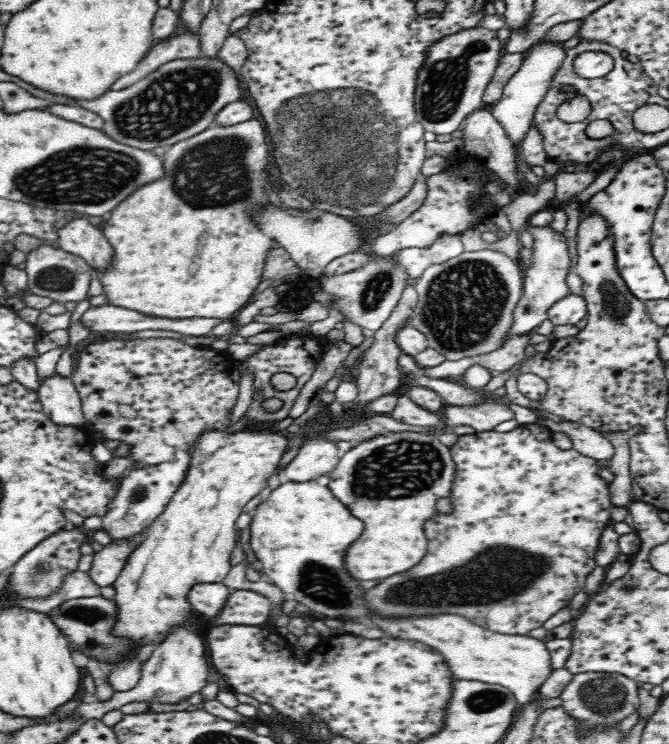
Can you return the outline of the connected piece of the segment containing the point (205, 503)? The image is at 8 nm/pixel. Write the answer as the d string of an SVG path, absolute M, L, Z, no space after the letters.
M242 429L241 431L230 432L220 432L219 430L210 430L202 436L201 440L198 442L196 450L192 452L192 458L190 460L190 466L188 466L187 477L184 478L184 482L180 485L180 488L172 496L172 500L166 505L164 512L152 521L152 524L146 528L146 538L141 542L140 546L136 548L130 554L128 562L124 564L120 576L116 579L116 582L112 584L116 589L116 594L114 599L116 599L116 605L120 605L120 610L118 610L118 622L116 622L116 628L114 628L114 633L116 635L126 635L126 637L132 637L138 641L139 646L149 645L151 642L156 642L157 644L162 642L166 636L168 629L171 629L172 625L176 623L186 623L190 627L197 629L199 633L206 632L208 630L206 618L203 619L200 614L194 611L187 601L188 589L199 582L221 582L221 580L228 574L231 569L230 566L230 554L236 546L236 541L239 538L240 533L234 529L234 522L236 518L242 512L242 508L252 500L255 496L258 496L264 488L268 488L268 482L272 476L276 476L279 472L279 476L283 474L282 470L282 458L286 454L290 446L290 438L286 435L286 431L282 430L252 430L252 429Z

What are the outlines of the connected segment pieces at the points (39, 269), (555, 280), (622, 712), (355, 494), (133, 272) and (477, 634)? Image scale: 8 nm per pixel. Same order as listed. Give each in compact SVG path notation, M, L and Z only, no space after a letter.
M50 245L41 247L25 256L28 273L27 288L34 295L48 296L60 303L80 303L90 298L88 287L92 280L92 267L82 258L62 249L54 249Z
M530 227L527 228L536 238L536 247L534 247L529 265L531 267L524 269L524 286L522 288L522 297L517 305L514 314L514 324L510 330L510 338L517 337L520 334L530 333L534 331L544 320L547 319L548 310L558 300L562 300L564 296L570 295L568 287L564 283L564 278L568 270L568 245L564 234L557 234L548 228Z
M580 673L574 676L573 682L563 691L561 698L563 708L583 726L596 724L618 724L632 712L640 708L638 693L640 684L618 673Z
M396 432L388 438L356 444L329 473L332 494L364 522L360 540L344 552L344 568L354 580L382 580L416 566L428 540L422 524L436 512L436 500L449 496L456 467L450 447L440 444L436 434Z
M250 119L246 122L239 122L228 126L211 126L208 130L186 138L182 142L177 142L174 146L166 148L164 159L161 160L164 167L162 178L158 178L156 182L148 182L144 186L140 186L138 190L134 190L132 196L128 196L124 202L120 202L120 206L116 206L112 210L112 218L106 222L104 226L104 234L110 240L110 244L116 250L116 262L112 270L106 270L101 275L101 282L105 288L104 295L107 296L111 305L126 306L129 310L138 310L144 314L154 314L154 316L166 316L166 318L225 318L237 316L246 304L250 304L256 297L254 292L264 280L264 268L266 268L266 258L270 254L270 250L279 247L279 243L269 236L262 228L258 219L253 214L267 210L270 205L270 192L274 186L270 169L272 166L272 152L267 141L267 130L264 124L257 119Z
M440 614L430 618L394 618L392 622L386 622L384 618L372 620L386 628L392 637L416 640L440 651L449 668L453 670L456 681L476 680L504 686L515 695L520 706L536 697L555 670L546 641L529 635L492 632L457 614Z

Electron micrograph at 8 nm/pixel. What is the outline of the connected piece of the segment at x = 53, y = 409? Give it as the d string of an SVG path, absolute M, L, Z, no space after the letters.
M54 374L40 384L37 393L43 413L58 426L71 426L84 430L89 424L82 410L80 395L70 378Z

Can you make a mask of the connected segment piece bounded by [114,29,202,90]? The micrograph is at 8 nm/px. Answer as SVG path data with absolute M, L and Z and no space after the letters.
M185 29L168 38L157 40L146 53L142 62L136 66L134 72L130 72L130 74L122 76L118 82L114 82L114 90L122 90L122 88L136 84L151 72L158 70L163 64L177 58L202 56L200 46L202 46L202 41L200 41L199 30Z

